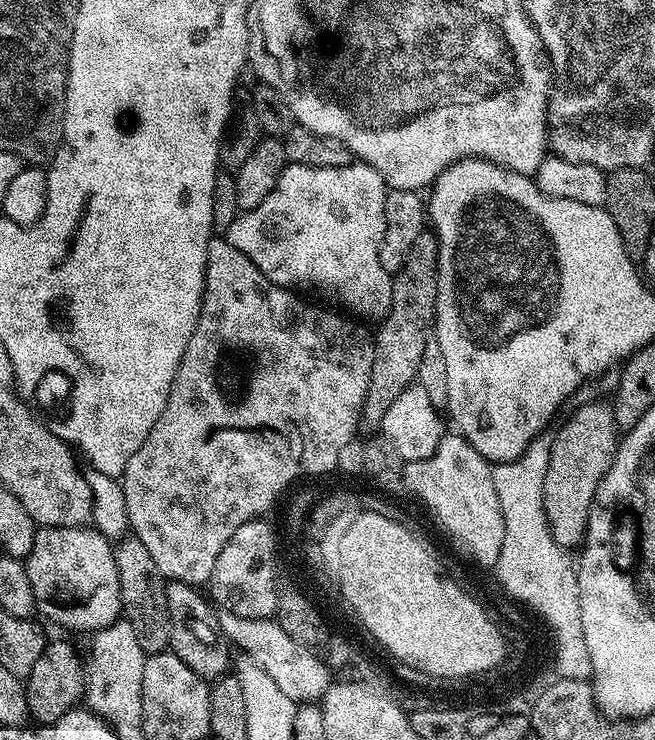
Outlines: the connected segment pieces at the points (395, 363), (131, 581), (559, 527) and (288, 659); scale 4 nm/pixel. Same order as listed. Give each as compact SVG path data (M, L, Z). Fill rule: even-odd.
M425 230L418 234L413 249L402 270L392 278L392 305L387 316L379 321L374 332L374 366L370 366L370 386L360 415L363 427L379 429L386 410L394 406L398 394L417 383L418 365L422 363L428 341L433 339L436 327L436 291L438 290L438 246L436 233Z
M125 535L115 545L115 549L123 619L134 630L134 638L138 638L138 646L142 646L146 654L163 652L170 645L170 610L166 606L166 581L160 575L158 566L154 566L150 550L142 546L137 536Z
M584 402L581 404L583 405L577 410L576 416L570 417L557 432L554 432L550 446L550 466L546 470L546 482L542 482L542 502L546 510L550 534L554 538L554 542L558 542L566 550L583 545L590 506L594 502L602 478L614 462L618 447L618 429L611 407L604 402Z
M216 612L216 617L220 623L220 629L225 637L233 645L240 647L239 651L243 655L249 656L270 678L277 684L278 690L286 694L286 698L297 702L320 702L324 699L326 683L324 684L324 672L326 664L320 660L313 649L302 646L282 630L282 626L274 618L267 620L255 620L254 618L238 618L238 614L229 612Z

